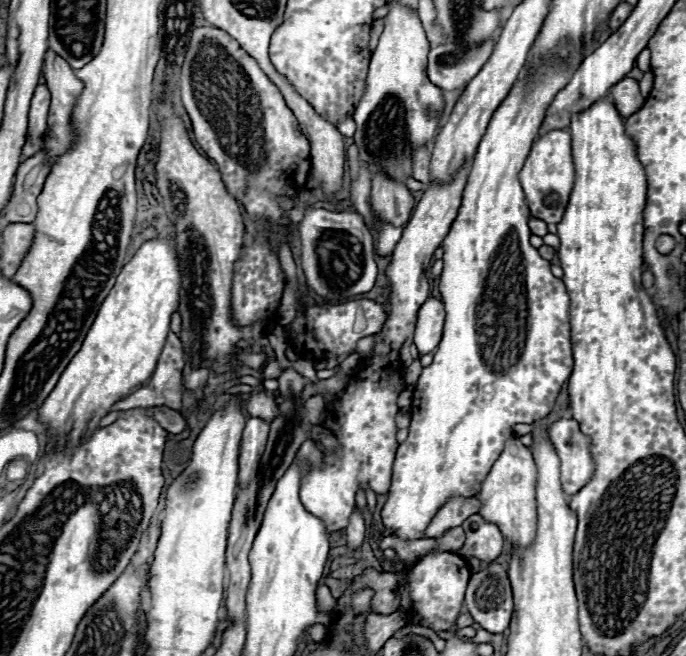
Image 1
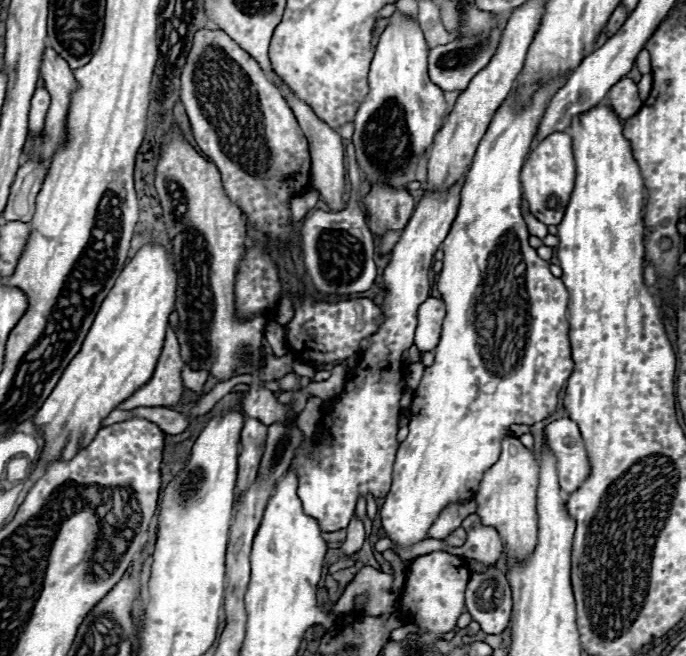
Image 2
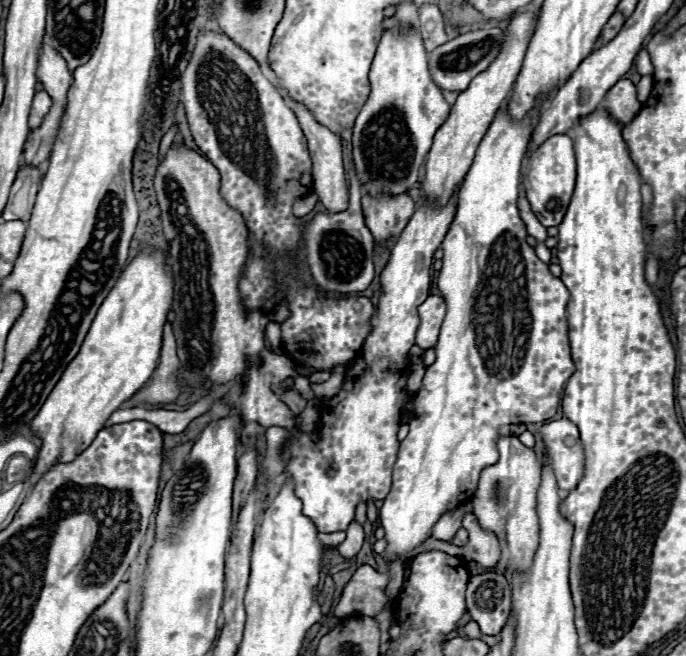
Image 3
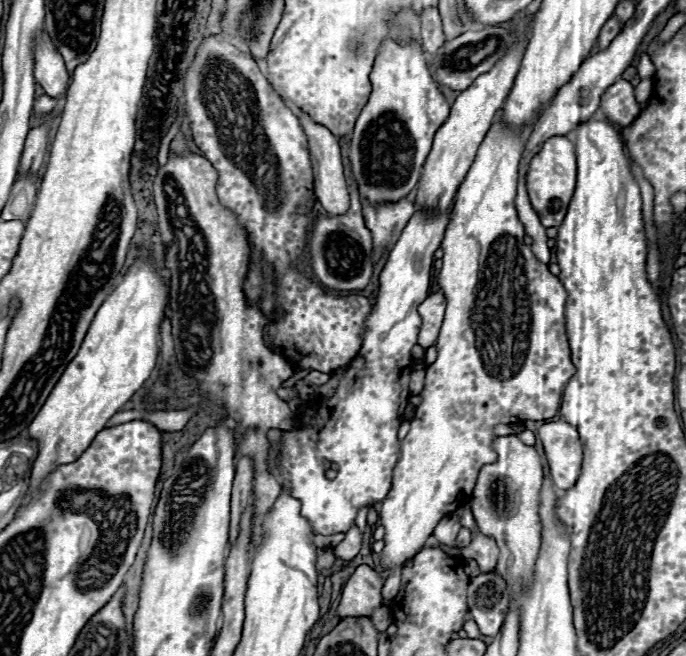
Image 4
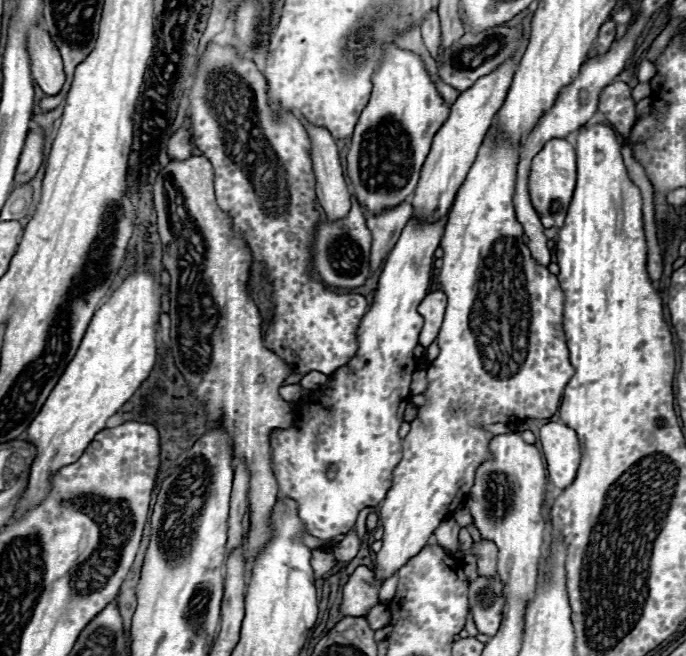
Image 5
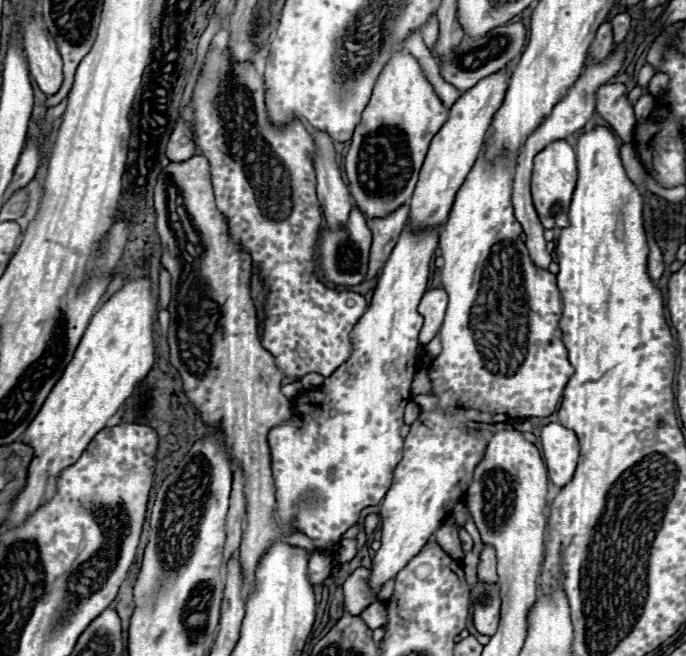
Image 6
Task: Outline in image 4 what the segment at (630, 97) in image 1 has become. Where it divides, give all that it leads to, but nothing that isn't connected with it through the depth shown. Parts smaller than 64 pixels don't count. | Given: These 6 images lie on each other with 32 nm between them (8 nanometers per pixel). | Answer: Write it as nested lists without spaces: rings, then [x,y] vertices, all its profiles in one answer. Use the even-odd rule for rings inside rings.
[[[626,80],[614,82],[600,98],[600,110],[606,114],[610,122],[614,122],[620,130],[626,130],[632,120],[636,120],[640,108],[634,100],[634,88]]]

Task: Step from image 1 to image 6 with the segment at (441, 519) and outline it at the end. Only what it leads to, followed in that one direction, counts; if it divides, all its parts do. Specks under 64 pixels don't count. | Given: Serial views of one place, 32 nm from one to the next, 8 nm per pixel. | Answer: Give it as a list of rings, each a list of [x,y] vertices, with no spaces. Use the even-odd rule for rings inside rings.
[[[442,524],[438,530],[436,530],[436,542],[448,552],[448,556],[452,556],[452,560],[456,562],[462,562],[464,560],[464,552],[462,552],[462,546],[460,546],[460,538],[458,538],[458,530],[450,524]]]

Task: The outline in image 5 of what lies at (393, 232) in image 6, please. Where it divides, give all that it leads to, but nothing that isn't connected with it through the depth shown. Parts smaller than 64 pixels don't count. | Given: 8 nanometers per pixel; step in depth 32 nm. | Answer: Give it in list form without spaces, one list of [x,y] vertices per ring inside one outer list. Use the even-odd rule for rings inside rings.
[[[402,202],[392,210],[386,210],[378,216],[366,214],[366,224],[372,230],[372,252],[370,252],[370,274],[374,274],[380,264],[388,258],[390,250],[394,248],[402,228],[408,224],[412,216],[412,204]]]

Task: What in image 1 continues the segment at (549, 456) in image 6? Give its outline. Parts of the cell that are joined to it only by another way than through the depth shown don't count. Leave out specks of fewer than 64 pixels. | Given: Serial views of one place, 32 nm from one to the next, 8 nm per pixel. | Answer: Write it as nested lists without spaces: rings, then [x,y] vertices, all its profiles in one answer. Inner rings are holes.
[[[560,418],[556,422],[552,422],[548,426],[548,434],[550,434],[550,442],[560,458],[560,482],[562,482],[562,490],[564,494],[572,496],[576,494],[594,474],[594,460],[590,456],[590,450],[588,450],[588,438],[580,432],[578,428],[578,422],[576,420],[570,420],[570,418]]]

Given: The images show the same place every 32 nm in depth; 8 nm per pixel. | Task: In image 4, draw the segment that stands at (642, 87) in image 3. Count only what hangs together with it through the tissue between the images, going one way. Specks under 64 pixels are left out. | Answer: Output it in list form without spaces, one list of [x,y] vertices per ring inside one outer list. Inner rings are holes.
[[[652,78],[642,80],[642,82],[634,88],[634,96],[636,96],[636,100],[638,100],[638,102],[648,100],[648,98],[650,98],[650,94],[652,94]]]

